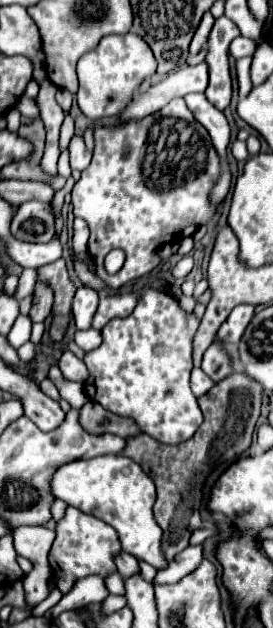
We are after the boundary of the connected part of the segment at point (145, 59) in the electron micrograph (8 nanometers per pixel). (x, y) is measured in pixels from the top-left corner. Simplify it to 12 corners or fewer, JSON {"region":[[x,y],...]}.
{"region":[[134,33],[78,61],[88,119],[122,113],[158,63]]}

